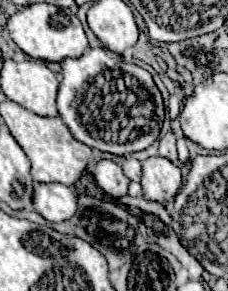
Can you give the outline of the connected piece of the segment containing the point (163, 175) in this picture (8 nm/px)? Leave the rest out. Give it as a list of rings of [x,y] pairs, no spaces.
[[[148,157],[142,163],[142,193],[148,201],[168,201],[174,199],[182,185],[182,175],[180,169],[172,163],[166,161],[166,157]]]

